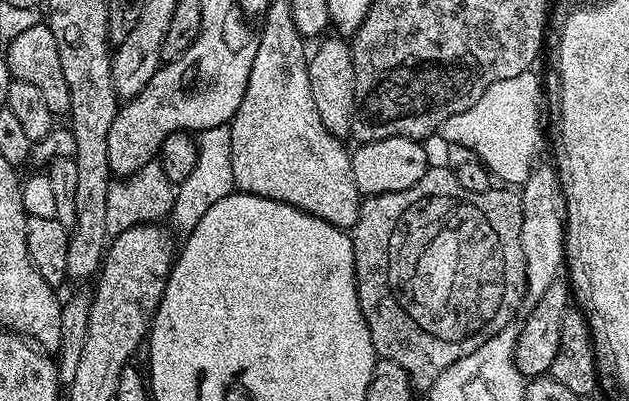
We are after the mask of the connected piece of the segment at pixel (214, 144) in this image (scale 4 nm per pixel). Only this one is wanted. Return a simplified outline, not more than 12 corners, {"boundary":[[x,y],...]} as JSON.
{"boundary":[[229,124],[197,134],[196,167],[177,186],[169,228],[191,233],[236,189]]}

